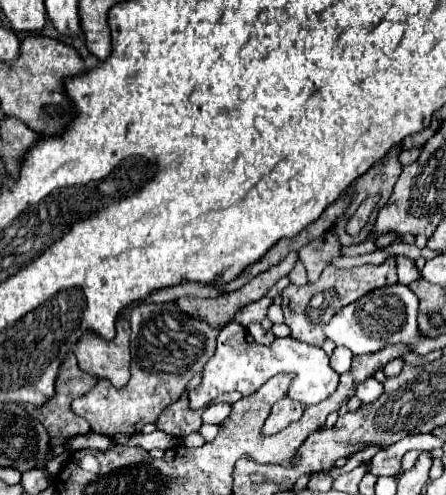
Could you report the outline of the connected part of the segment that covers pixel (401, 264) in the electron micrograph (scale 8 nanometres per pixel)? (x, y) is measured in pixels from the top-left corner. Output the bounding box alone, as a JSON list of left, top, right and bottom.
[395,255,421,285]

